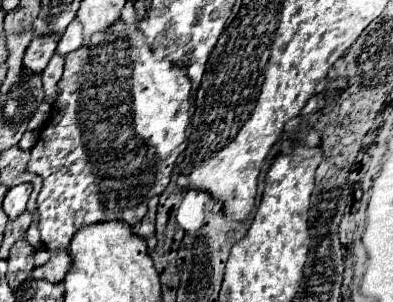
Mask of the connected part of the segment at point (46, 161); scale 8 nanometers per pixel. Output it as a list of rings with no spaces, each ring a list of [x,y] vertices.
[[[121,19],[117,25],[109,25],[105,33],[93,33],[89,45],[65,57],[65,71],[57,85],[51,117],[45,129],[39,129],[39,139],[27,163],[27,171],[43,179],[37,213],[41,241],[49,251],[67,251],[73,233],[85,225],[125,221],[133,227],[145,217],[149,199],[161,195],[169,185],[177,161],[175,149],[187,137],[189,93],[191,81],[185,67],[157,59],[145,35]]]

